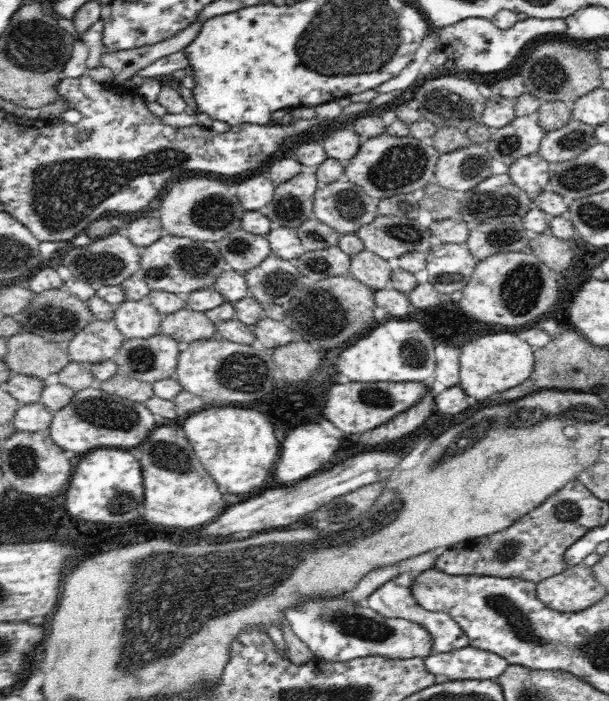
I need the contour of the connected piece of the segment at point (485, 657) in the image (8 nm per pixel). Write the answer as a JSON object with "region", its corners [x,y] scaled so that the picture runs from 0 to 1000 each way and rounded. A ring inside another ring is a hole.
{"region":[[[772,920],[762,924],[744,927],[731,933],[711,932],[696,939],[700,954],[706,960],[721,964],[724,973],[745,970],[814,970],[836,949],[834,943],[818,933],[778,924]]]}

